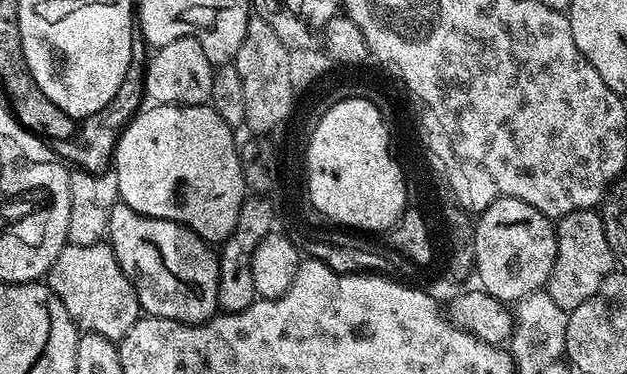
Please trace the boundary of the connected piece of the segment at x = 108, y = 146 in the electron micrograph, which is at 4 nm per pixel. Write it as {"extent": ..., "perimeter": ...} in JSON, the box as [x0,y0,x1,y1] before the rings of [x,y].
{"extent":[55,32,147,174],"perimeter":[[[140,32],[133,33],[131,36],[131,66],[127,68],[127,76],[123,76],[123,84],[119,84],[119,92],[115,92],[113,99],[103,108],[99,108],[99,112],[80,119],[75,130],[75,140],[56,143],[55,153],[58,158],[72,164],[78,170],[86,170],[92,174],[104,174],[110,169],[113,152],[117,148],[117,141],[121,138],[121,131],[129,125],[129,119],[143,106],[145,98],[144,65],[147,60],[144,55],[141,57],[141,45],[145,43],[145,38]]]}

